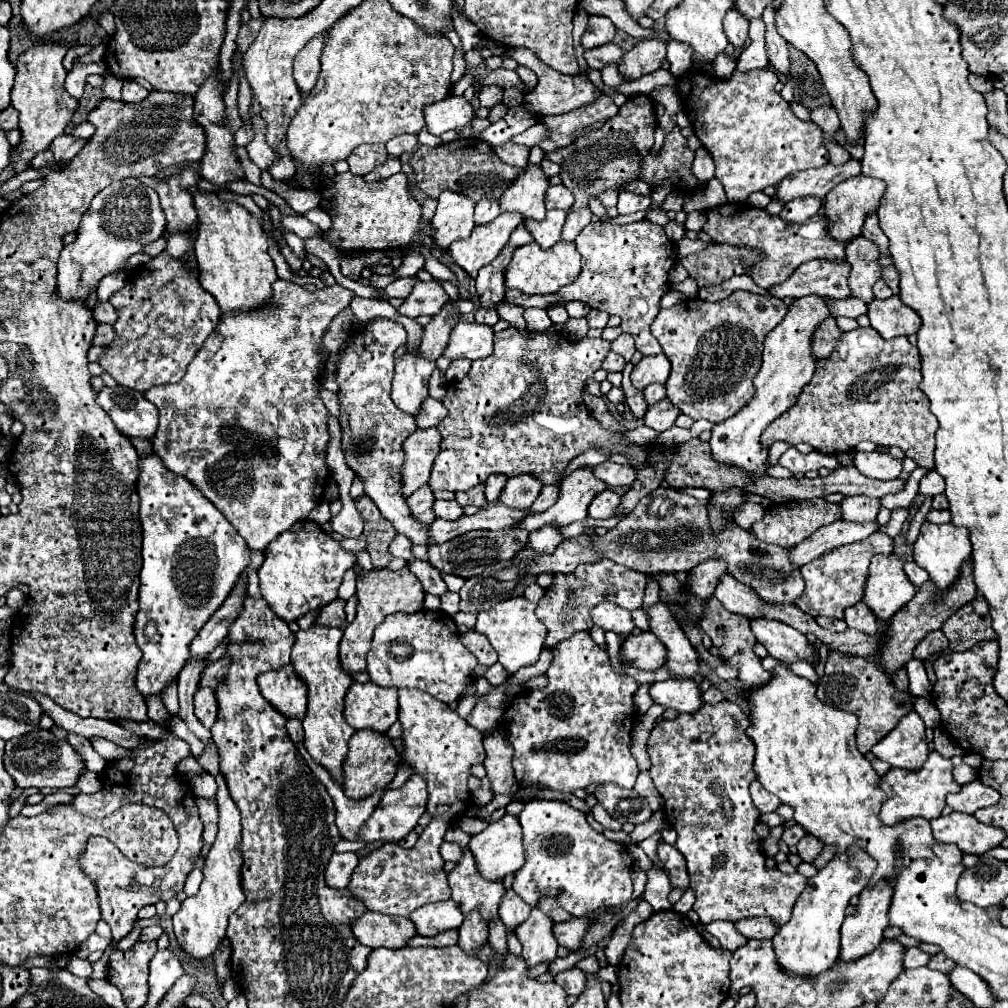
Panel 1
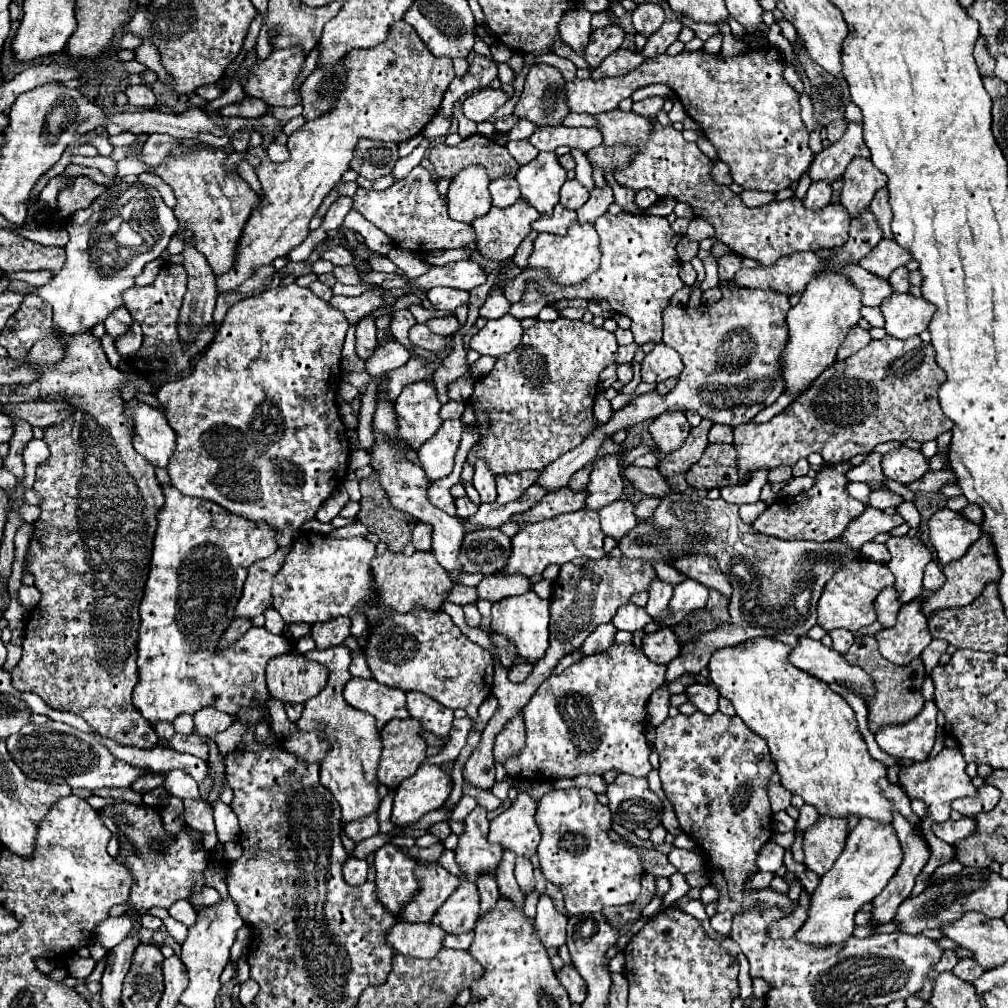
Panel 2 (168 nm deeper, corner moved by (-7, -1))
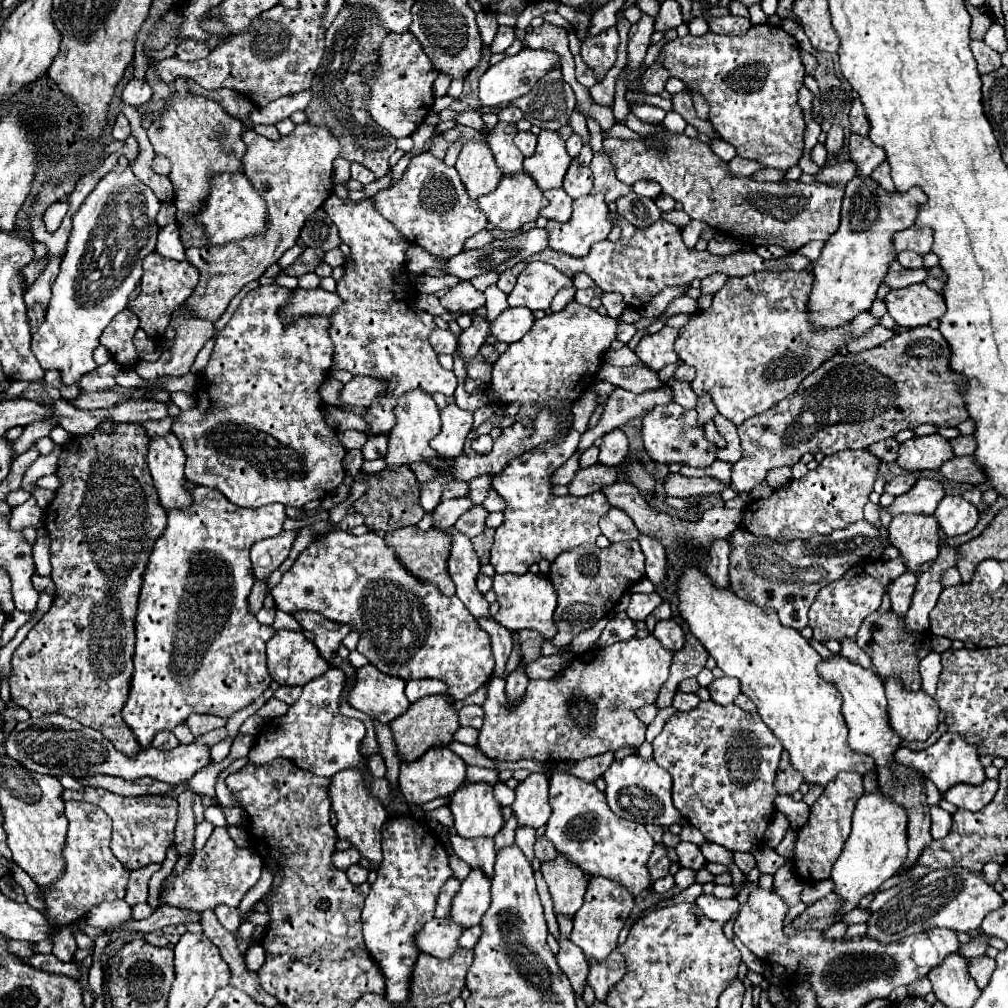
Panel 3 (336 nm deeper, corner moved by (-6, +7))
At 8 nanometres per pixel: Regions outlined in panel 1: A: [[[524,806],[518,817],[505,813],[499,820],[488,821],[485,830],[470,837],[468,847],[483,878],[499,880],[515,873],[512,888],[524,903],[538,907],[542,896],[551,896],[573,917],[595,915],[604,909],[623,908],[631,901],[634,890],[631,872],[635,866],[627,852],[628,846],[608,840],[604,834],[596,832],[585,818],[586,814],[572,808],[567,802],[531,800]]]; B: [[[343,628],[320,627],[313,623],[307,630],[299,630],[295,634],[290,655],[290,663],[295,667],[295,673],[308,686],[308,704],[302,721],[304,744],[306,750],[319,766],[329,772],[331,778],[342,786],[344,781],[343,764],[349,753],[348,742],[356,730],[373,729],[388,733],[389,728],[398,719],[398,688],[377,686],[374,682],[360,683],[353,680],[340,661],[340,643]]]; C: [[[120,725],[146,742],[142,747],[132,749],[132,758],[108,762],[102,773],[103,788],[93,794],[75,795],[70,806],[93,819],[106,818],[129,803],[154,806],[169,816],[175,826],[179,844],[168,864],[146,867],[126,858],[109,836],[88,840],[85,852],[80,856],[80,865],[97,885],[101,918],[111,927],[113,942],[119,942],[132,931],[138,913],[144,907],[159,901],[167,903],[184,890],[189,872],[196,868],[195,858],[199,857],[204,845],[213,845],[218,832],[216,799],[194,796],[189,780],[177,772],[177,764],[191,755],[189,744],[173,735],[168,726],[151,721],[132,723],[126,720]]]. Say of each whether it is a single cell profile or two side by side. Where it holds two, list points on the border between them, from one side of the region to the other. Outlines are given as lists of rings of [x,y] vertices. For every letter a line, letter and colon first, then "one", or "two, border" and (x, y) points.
A: two, border (518, 817), (522, 832), (525, 860), (516, 873)
B: two, border (353, 680), (344, 694), (343, 715), (355, 731)
C: two, border (194, 796), (194, 804), (197, 807), (202, 824), (203, 831), (201, 836), (204, 844)

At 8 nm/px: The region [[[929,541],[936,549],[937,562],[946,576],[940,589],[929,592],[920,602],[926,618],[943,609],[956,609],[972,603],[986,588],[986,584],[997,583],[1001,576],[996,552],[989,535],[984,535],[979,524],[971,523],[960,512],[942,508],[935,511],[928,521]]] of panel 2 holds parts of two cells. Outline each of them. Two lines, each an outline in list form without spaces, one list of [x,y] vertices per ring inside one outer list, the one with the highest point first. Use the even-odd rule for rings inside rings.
[[[948,508],[935,511],[927,525],[929,541],[936,549],[937,562],[941,568],[958,561],[983,535],[979,524],[971,523],[961,517],[960,512]]]
[[[981,535],[980,539],[972,544],[965,555],[958,559],[958,561],[950,562],[944,566],[942,572],[944,572],[946,576],[942,587],[923,596],[920,602],[922,614],[924,614],[926,618],[931,617],[931,615],[934,615],[934,613],[937,613],[939,610],[964,607],[978,598],[983,589],[986,588],[986,584],[997,583],[1001,576],[1001,571],[990,536]]]

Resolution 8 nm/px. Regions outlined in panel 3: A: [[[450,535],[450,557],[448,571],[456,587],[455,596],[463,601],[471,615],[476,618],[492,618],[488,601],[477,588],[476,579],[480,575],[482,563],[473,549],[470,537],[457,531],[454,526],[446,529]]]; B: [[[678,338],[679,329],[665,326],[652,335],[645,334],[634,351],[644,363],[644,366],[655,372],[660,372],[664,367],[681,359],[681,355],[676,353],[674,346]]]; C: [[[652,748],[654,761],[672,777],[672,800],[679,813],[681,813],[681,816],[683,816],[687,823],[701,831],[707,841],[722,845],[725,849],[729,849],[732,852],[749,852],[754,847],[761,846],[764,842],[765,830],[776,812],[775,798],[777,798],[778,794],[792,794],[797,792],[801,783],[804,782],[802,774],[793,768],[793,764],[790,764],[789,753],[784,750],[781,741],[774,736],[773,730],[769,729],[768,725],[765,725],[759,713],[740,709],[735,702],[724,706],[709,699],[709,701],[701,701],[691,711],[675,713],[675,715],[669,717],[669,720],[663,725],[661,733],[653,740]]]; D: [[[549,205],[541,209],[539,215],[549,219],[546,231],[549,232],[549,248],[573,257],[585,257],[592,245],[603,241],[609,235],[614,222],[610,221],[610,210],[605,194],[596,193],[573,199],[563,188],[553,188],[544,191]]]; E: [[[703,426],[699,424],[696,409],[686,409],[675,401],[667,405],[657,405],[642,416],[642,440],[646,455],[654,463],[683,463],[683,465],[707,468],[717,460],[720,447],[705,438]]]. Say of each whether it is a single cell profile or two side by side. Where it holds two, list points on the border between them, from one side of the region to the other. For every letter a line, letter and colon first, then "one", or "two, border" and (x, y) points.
A: one
B: one
C: two, border (784, 750), (780, 753), (773, 782), (774, 789), (778, 793)
D: two, border (574, 200), (571, 203), (571, 215), (565, 222), (554, 219), (549, 220)
E: one

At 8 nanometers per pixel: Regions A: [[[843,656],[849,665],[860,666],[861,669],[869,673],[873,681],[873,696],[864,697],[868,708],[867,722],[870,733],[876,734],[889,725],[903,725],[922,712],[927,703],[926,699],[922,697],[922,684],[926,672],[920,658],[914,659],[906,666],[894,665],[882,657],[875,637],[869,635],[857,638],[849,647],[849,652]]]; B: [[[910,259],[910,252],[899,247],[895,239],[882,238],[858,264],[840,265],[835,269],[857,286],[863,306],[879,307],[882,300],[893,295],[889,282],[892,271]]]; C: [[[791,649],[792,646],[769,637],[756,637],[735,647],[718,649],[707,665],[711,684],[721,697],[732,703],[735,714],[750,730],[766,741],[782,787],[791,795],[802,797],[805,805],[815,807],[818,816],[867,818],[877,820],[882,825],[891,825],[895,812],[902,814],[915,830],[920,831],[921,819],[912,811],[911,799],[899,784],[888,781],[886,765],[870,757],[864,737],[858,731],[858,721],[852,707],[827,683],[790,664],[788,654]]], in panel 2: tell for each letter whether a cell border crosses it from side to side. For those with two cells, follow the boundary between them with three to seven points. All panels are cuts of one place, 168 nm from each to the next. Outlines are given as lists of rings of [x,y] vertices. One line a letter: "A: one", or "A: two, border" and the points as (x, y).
A: one
B: two, border (856, 264), (860, 264), (875, 276), (884, 277), (888, 280)
C: one

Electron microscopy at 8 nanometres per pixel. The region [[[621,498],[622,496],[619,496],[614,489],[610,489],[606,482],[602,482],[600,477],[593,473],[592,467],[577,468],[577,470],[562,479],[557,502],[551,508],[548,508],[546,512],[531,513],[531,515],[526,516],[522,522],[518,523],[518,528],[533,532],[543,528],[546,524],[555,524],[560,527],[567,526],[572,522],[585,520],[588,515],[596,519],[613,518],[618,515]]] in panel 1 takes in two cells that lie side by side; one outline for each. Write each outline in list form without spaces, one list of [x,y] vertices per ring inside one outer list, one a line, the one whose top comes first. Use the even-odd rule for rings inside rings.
[[[592,467],[577,468],[562,479],[557,502],[546,512],[531,513],[526,516],[522,522],[518,523],[518,528],[533,532],[546,524],[561,527],[585,520],[588,516],[589,504],[595,496],[607,489],[610,489],[610,486],[593,473]]]
[[[614,489],[604,490],[589,504],[588,515],[596,519],[613,518],[618,515],[621,498],[622,496],[619,496]]]

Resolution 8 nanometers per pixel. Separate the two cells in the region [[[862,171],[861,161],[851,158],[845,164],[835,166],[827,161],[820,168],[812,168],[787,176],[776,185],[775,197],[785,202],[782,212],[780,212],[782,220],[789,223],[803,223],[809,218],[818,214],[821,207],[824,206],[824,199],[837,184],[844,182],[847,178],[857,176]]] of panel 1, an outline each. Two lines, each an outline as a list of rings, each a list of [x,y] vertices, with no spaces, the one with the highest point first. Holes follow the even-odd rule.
[[[851,158],[845,164],[835,166],[827,161],[820,168],[812,168],[787,176],[776,185],[775,197],[785,203],[802,196],[826,196],[837,184],[857,176],[862,171],[861,161]]]
[[[802,196],[785,203],[780,215],[785,222],[803,223],[818,214],[822,206],[824,199],[818,196]]]

